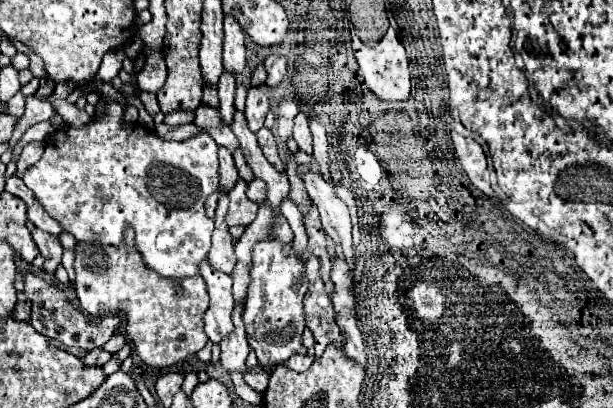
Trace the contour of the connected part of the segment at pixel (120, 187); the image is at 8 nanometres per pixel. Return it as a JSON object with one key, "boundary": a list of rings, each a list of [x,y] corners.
{"boundary":[[[103,97],[105,109],[120,109],[119,113],[107,114],[104,120],[92,120],[88,122],[86,126],[82,128],[72,128],[72,126],[64,126],[60,130],[56,130],[48,140],[46,140],[46,146],[44,146],[44,154],[42,158],[30,166],[22,180],[24,184],[34,192],[36,200],[40,202],[40,206],[58,222],[62,224],[62,228],[72,234],[78,242],[100,242],[102,246],[120,246],[122,240],[124,240],[124,232],[126,228],[132,228],[136,238],[134,238],[134,246],[136,250],[142,254],[144,258],[144,264],[146,268],[158,272],[162,278],[168,278],[174,282],[174,288],[176,288],[176,294],[180,296],[182,294],[182,280],[188,278],[188,276],[198,276],[200,274],[200,262],[206,260],[208,252],[210,252],[210,244],[212,244],[212,232],[214,232],[214,220],[210,220],[206,214],[204,214],[204,202],[206,198],[218,190],[218,144],[214,142],[214,138],[210,134],[200,134],[200,136],[194,136],[190,140],[184,140],[184,142],[166,142],[166,140],[160,140],[156,134],[152,132],[144,132],[144,128],[140,124],[122,123],[122,113],[124,113],[125,107],[128,104],[116,100],[108,100],[108,97]]]}

